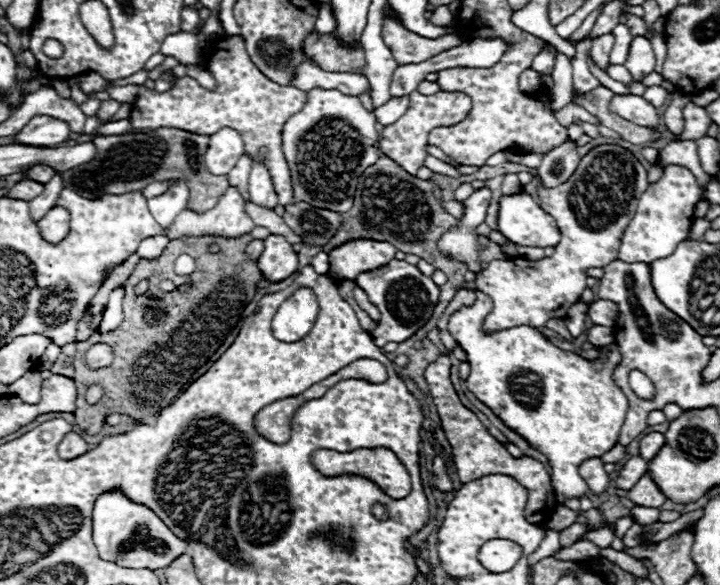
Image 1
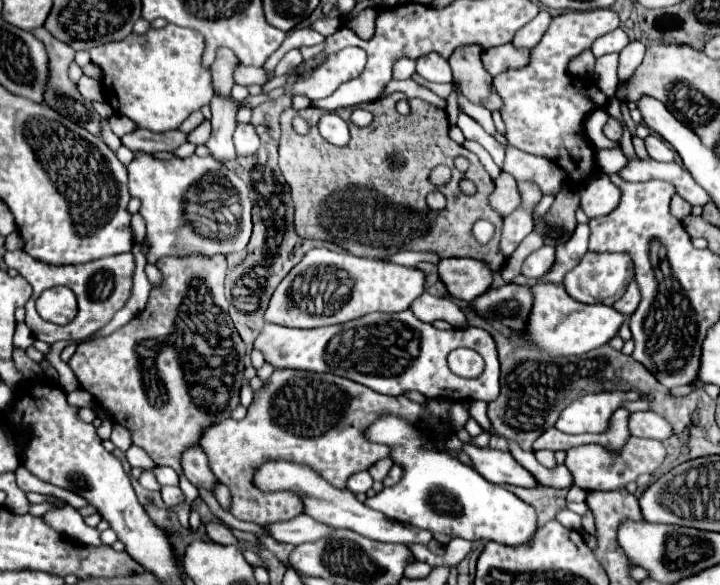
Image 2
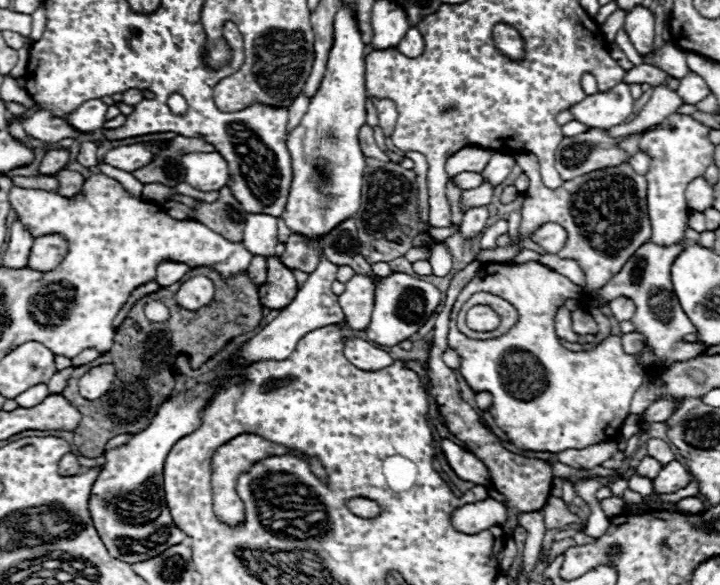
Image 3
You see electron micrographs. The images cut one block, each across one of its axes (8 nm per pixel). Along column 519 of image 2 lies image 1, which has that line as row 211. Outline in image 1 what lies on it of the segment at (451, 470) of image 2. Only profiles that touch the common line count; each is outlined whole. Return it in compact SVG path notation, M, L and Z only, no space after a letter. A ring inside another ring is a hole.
M526 192L500 198L498 232L518 246L546 248L556 246L560 240L560 230L554 218Z

